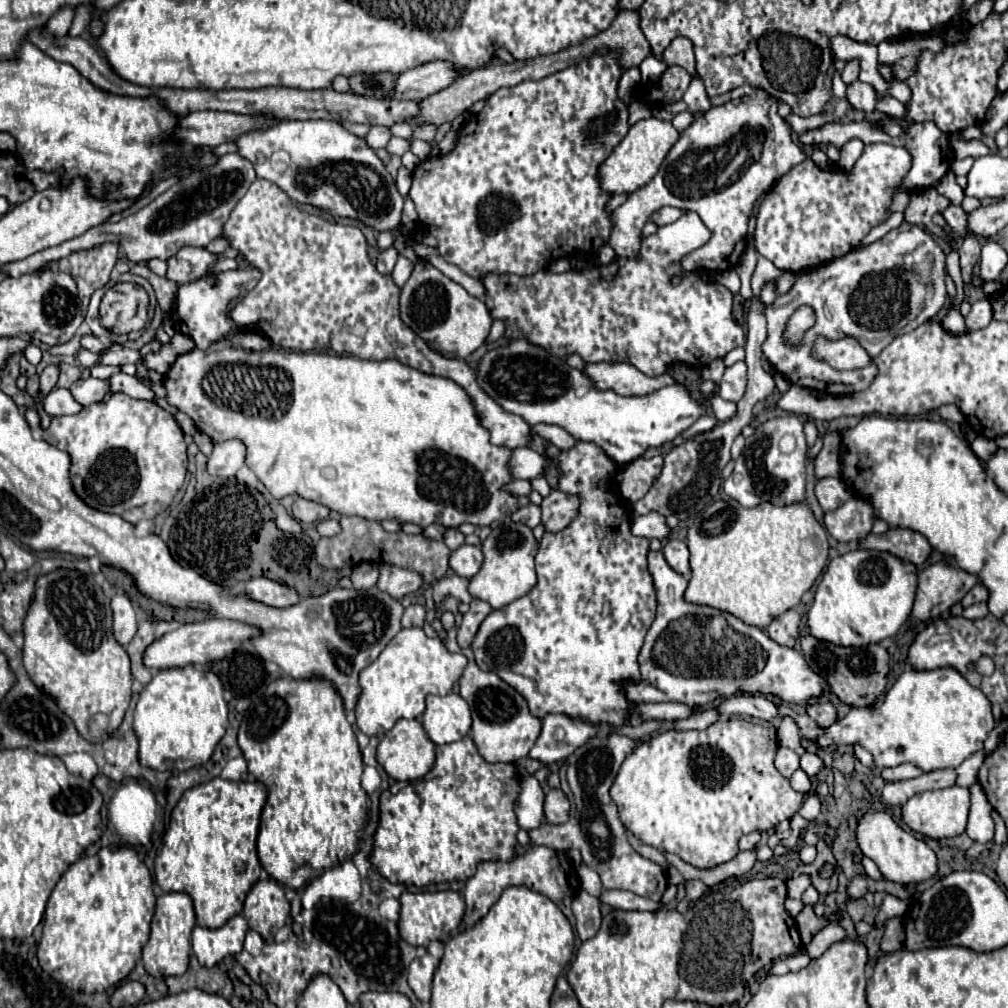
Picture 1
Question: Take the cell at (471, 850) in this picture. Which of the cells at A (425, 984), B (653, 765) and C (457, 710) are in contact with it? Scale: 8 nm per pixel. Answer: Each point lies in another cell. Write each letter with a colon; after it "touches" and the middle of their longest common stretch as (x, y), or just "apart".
A: apart
B: apart
C: touches (454, 741)

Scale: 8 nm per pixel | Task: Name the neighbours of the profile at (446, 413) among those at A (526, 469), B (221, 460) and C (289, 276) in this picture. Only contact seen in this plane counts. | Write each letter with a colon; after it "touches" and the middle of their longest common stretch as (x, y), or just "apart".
A: touches (508, 466)
B: touches (241, 443)
C: touches (409, 367)

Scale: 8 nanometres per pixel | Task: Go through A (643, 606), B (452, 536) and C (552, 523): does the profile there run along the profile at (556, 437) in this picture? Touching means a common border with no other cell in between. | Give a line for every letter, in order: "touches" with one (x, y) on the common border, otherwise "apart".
A: touches (570, 447)
B: apart
C: apart

